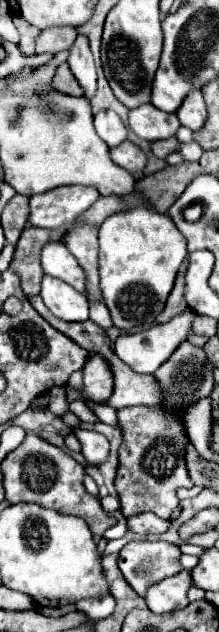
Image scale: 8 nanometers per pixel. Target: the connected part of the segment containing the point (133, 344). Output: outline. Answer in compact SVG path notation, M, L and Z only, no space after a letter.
M187 309L185 313L173 317L169 323L165 325L155 325L147 331L139 331L135 335L121 335L115 341L115 355L131 367L131 371L135 373L145 373L145 375L153 375L157 371L157 367L161 367L169 355L175 351L175 347L179 347L181 341L187 339L187 331L191 329L191 321L193 321L195 313L191 309Z

